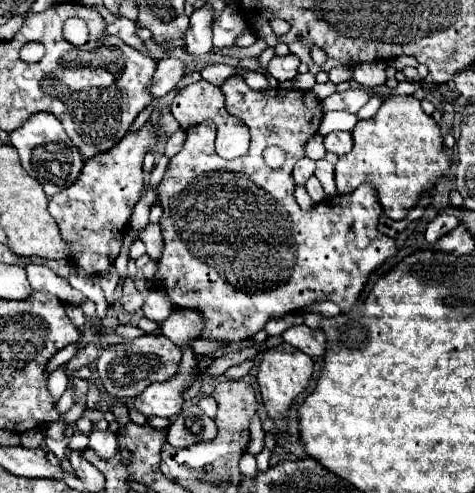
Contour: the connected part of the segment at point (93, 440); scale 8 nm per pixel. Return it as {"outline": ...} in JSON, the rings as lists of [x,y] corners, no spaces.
{"outline":[[[93,429],[89,435],[89,447],[101,457],[101,459],[111,459],[113,455],[119,453],[119,445],[117,445],[117,433],[107,431],[99,431]]]}

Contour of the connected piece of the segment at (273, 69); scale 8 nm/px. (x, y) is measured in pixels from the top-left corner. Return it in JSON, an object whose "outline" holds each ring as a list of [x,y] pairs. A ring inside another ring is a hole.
{"outline":[[[289,53],[285,57],[273,55],[273,59],[267,65],[267,71],[277,79],[277,81],[285,81],[285,79],[293,79],[297,75],[297,67],[299,67],[299,57]]]}

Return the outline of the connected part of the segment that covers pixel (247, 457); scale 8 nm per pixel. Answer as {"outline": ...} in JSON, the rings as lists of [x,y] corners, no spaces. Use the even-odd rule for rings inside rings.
{"outline":[[[243,453],[241,461],[239,461],[239,469],[243,475],[255,475],[257,473],[257,463],[255,457],[251,453]]]}

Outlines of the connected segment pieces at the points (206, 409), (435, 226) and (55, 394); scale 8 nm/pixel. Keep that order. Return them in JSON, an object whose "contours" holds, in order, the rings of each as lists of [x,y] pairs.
{"contours":[[[[211,395],[201,397],[197,405],[203,409],[203,413],[205,413],[207,417],[215,417],[215,415],[217,415],[217,401],[215,401]]],[[[435,217],[433,221],[429,221],[427,231],[425,231],[425,239],[435,245],[437,239],[441,239],[443,235],[447,235],[453,227],[457,227],[459,219],[457,217]]],[[[61,365],[59,369],[55,369],[47,381],[49,387],[49,395],[53,399],[59,399],[63,395],[63,391],[67,389],[67,375],[65,375],[65,365]]]]}

